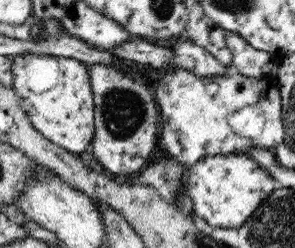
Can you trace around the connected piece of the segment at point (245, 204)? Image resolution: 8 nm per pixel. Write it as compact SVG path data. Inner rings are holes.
M248 155L206 156L188 167L183 184L190 196L196 216L210 226L240 228L249 216L279 187L252 157Z

